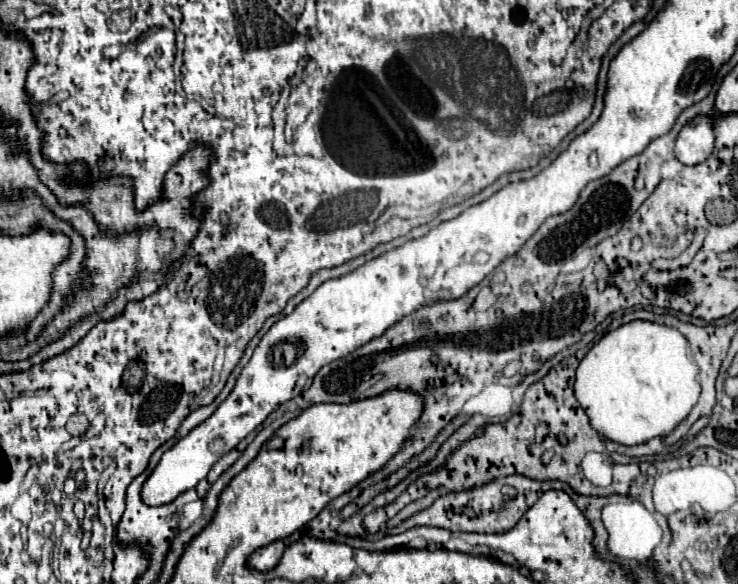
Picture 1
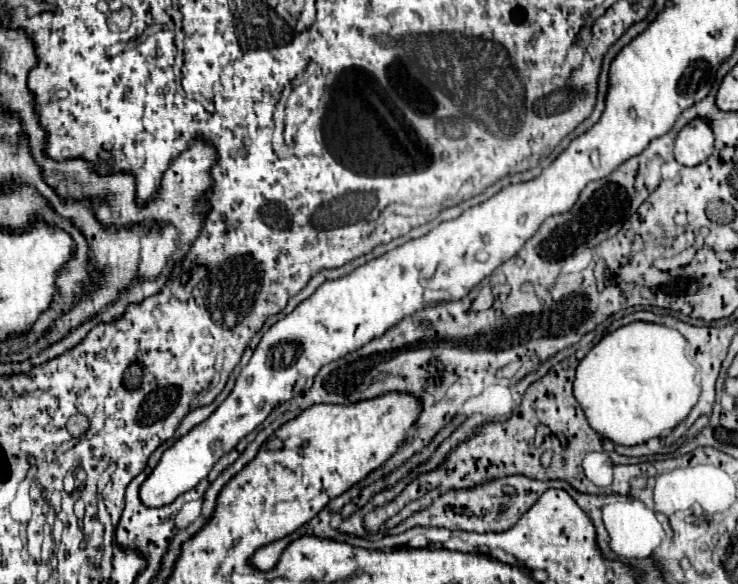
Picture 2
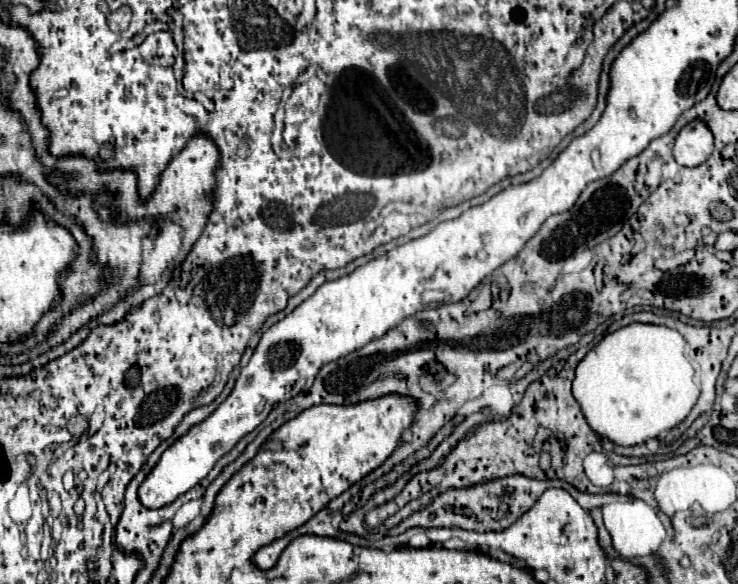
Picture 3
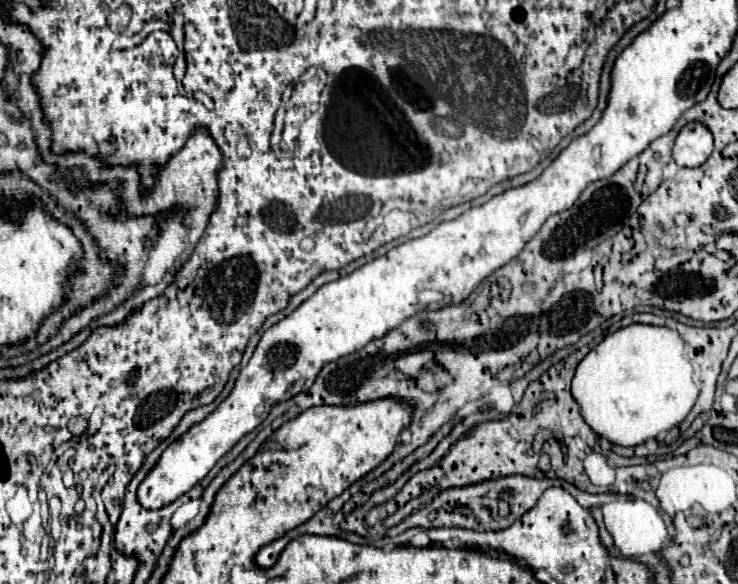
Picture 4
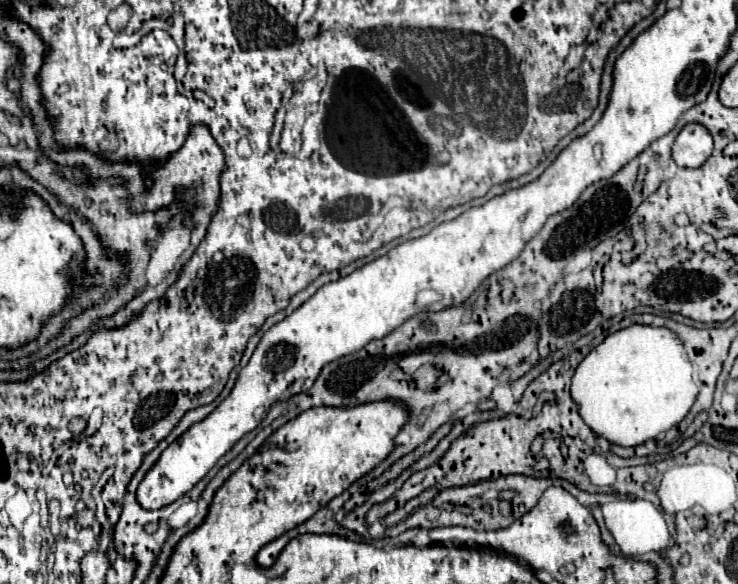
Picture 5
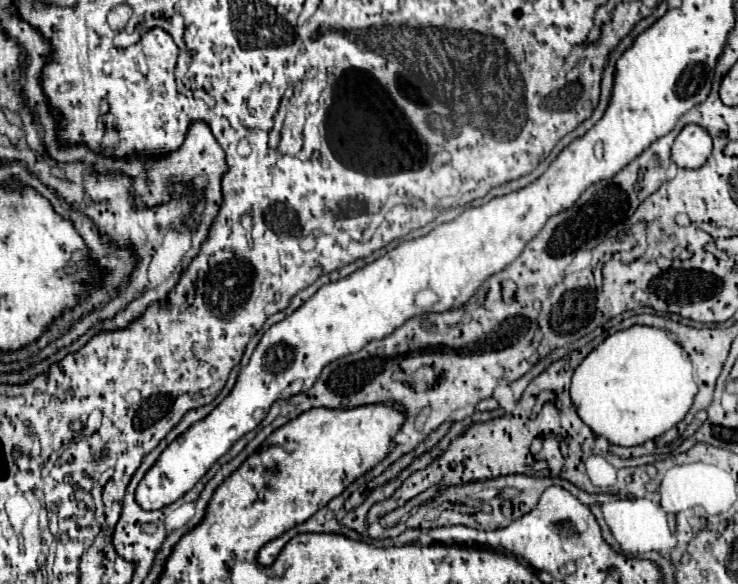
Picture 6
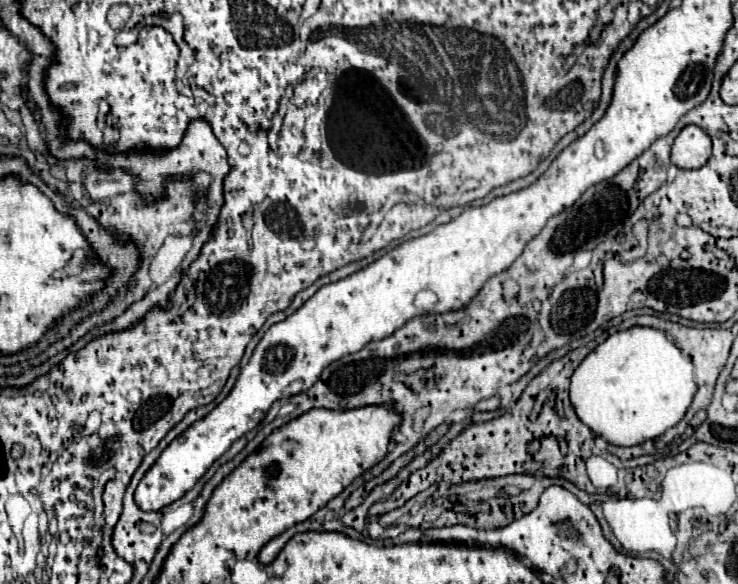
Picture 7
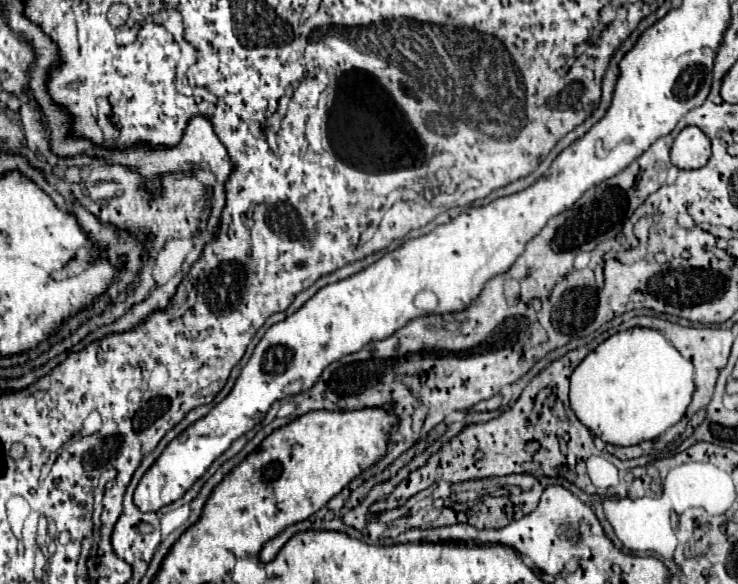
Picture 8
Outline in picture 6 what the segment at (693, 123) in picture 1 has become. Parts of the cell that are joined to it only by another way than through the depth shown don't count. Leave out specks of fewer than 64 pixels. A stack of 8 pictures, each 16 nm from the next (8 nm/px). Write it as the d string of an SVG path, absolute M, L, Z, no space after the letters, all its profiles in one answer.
M698 124L682 128L672 146L672 160L680 168L700 168L712 154L712 138Z

